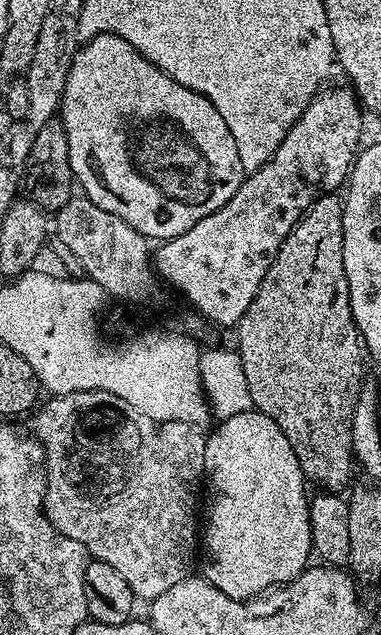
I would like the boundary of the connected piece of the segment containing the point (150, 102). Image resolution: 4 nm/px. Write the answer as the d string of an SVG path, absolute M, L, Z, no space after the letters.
M101 33L97 37L88 38L78 48L77 54L73 56L71 71L67 75L67 85L63 91L59 119L67 131L71 171L80 192L89 197L91 203L95 203L95 207L103 207L103 211L111 211L115 215L119 215L119 219L123 219L123 223L131 223L131 227L135 227L135 231L139 231L144 237L163 242L168 241L170 237L183 235L183 231L195 227L195 223L199 223L199 219L219 211L219 207L223 207L223 203L227 203L231 199L231 195L235 195L235 191L239 191L241 186L245 168L243 163L239 163L239 151L235 148L235 139L231 139L231 131L227 131L227 123L223 123L223 115L219 115L219 111L215 111L215 107L206 97L183 87L181 83L175 83L175 79L171 79L171 75L167 75L162 69L155 67L143 54L135 51L135 47L131 47L131 43L127 43L127 39L123 39L119 35Z

